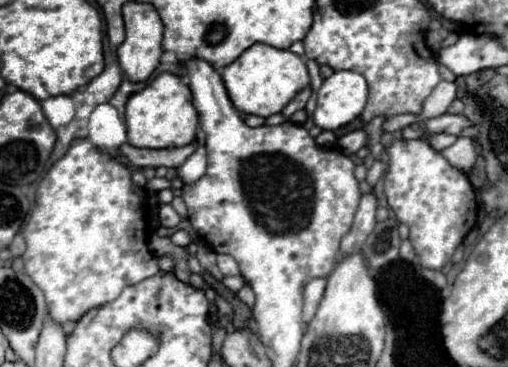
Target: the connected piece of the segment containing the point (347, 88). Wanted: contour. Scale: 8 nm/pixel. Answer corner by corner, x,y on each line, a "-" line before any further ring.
351,70
333,72
317,92
313,120
323,130
339,130
361,116
367,102
367,82

